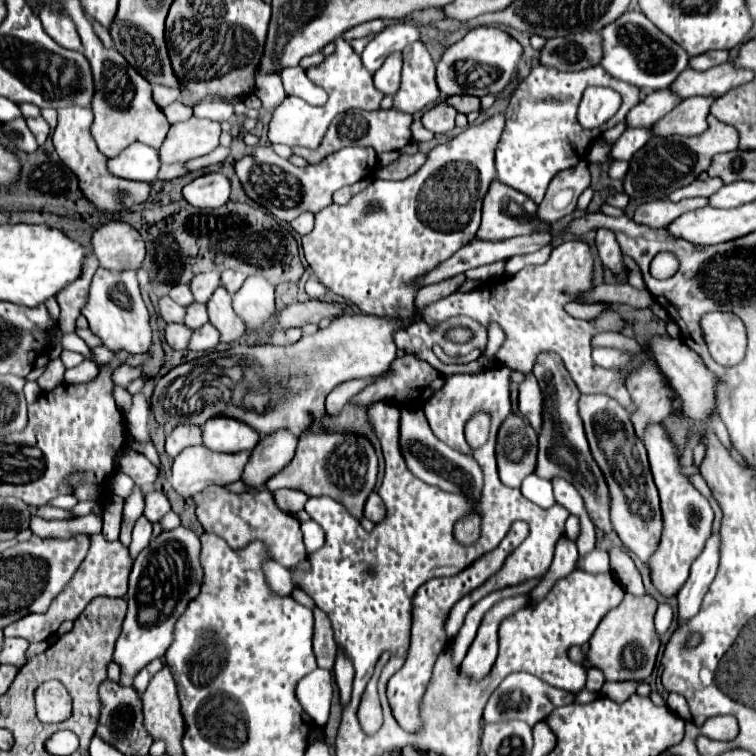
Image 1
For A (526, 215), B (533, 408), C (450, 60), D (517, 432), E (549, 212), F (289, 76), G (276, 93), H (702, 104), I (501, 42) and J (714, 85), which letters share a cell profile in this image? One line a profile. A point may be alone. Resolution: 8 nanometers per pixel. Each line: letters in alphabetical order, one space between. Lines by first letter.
A
B
C I
D
E
F
G
H
J

